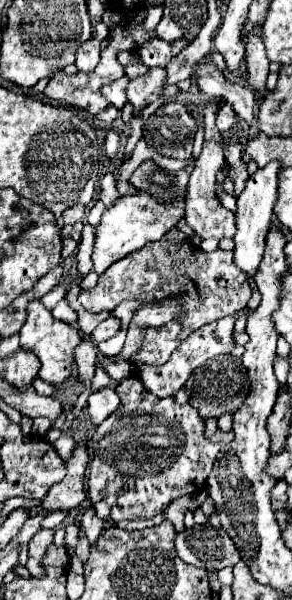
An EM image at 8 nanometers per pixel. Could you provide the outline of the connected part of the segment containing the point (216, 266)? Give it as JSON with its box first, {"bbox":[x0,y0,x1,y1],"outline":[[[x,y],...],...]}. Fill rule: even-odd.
{"bbox":[78,228,250,372],"outline":[[[178,228],[170,230],[170,234],[164,234],[158,242],[146,244],[142,250],[114,262],[100,278],[98,284],[90,290],[80,290],[78,302],[90,310],[90,312],[114,312],[114,308],[134,296],[146,304],[162,304],[164,300],[176,298],[180,294],[180,314],[174,316],[174,320],[162,324],[160,328],[148,328],[142,340],[142,346],[136,354],[128,358],[134,372],[140,370],[140,366],[160,366],[168,362],[170,354],[178,348],[182,340],[188,338],[190,332],[202,328],[204,324],[212,320],[220,320],[224,316],[238,314],[244,304],[250,300],[250,284],[244,274],[238,274],[238,268],[234,266],[234,254],[226,250],[214,250],[204,252],[196,248]]]}

